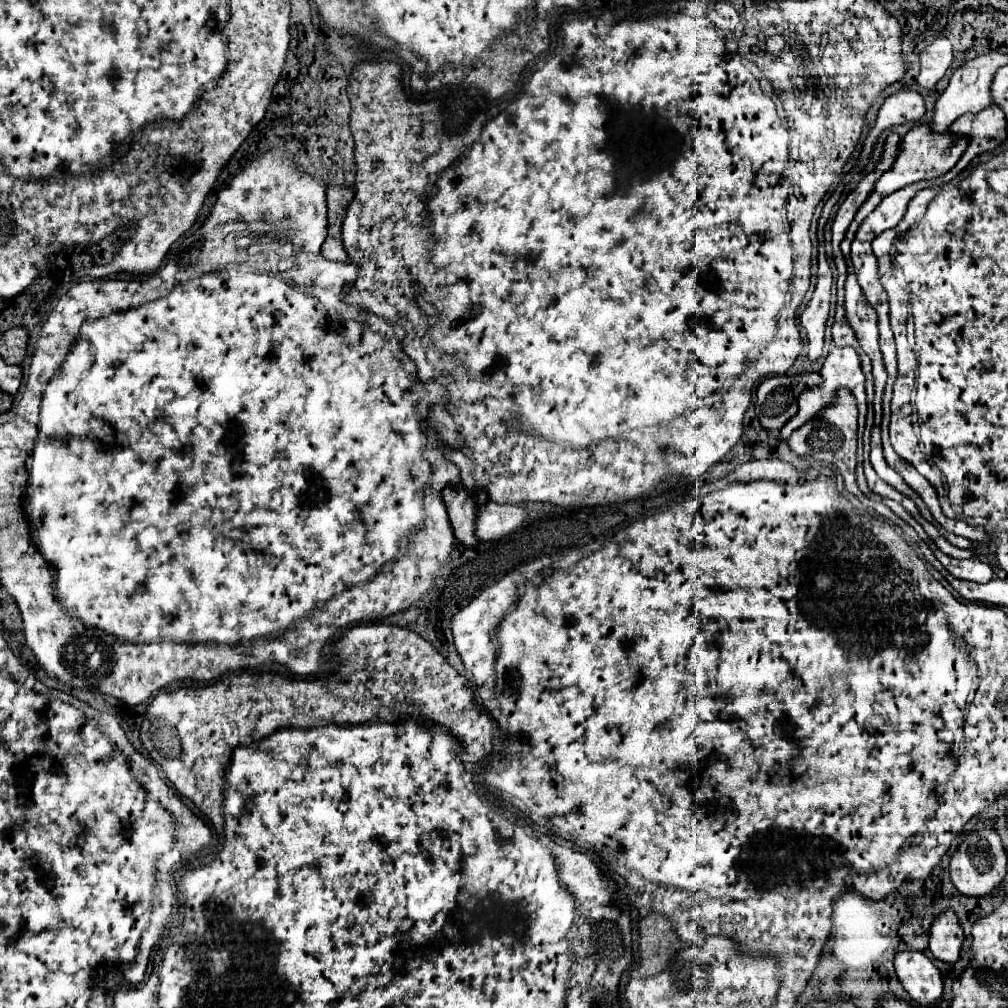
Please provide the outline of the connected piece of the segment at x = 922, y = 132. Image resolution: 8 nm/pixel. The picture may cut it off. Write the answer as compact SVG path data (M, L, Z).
M919 124L919 126L913 126L903 138L901 138L901 150L899 150L899 156L893 164L893 168L885 174L881 174L881 178L877 180L875 184L875 192L873 196L869 196L869 200L859 208L859 212L855 214L851 226L859 226L867 214L871 214L879 202L889 196L891 192L897 192L913 182L919 182L919 180L931 180L931 178L939 178L943 176L945 172L949 172L961 158L961 154L965 152L969 140L967 136L957 136L957 134L951 134L951 132L945 132L945 134L935 134L931 130L929 124Z

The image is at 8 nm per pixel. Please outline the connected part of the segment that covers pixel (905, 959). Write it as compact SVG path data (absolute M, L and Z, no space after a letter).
M903 950L895 954L895 972L911 1000L919 1006L937 1004L943 994L941 970L923 954L915 950Z

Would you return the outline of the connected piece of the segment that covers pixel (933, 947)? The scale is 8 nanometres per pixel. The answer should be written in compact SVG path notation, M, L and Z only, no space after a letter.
M945 910L933 918L929 928L929 950L937 960L949 964L957 962L963 940L965 936L953 910Z

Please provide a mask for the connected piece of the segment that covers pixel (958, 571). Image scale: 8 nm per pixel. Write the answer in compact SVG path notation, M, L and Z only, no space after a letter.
M925 540L929 544L929 548L933 550L935 558L959 580L971 580L971 582L989 582L993 578L993 570L989 564L981 562L981 560L955 560L945 556L935 544L933 540Z

